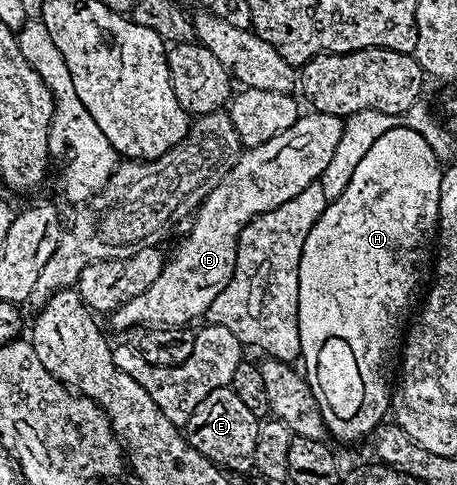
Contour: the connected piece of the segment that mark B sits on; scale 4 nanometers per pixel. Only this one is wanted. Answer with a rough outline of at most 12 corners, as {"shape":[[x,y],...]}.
{"shape":[[339,115],[242,150],[189,236],[113,327],[208,316],[252,219],[331,165]]}

